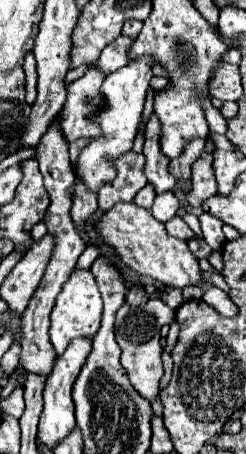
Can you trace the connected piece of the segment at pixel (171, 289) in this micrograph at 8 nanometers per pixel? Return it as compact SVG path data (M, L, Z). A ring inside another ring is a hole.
M166 286L162 291L160 298L174 310L179 308L184 302L182 290L174 286Z

